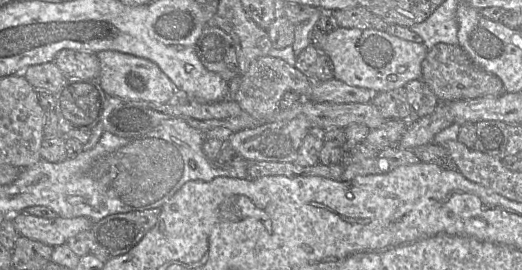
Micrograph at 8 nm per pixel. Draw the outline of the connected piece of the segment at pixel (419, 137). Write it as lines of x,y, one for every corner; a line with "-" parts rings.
439,101
430,114
418,119
410,119
408,128
395,146
413,150
432,142
437,133
453,123
449,103

